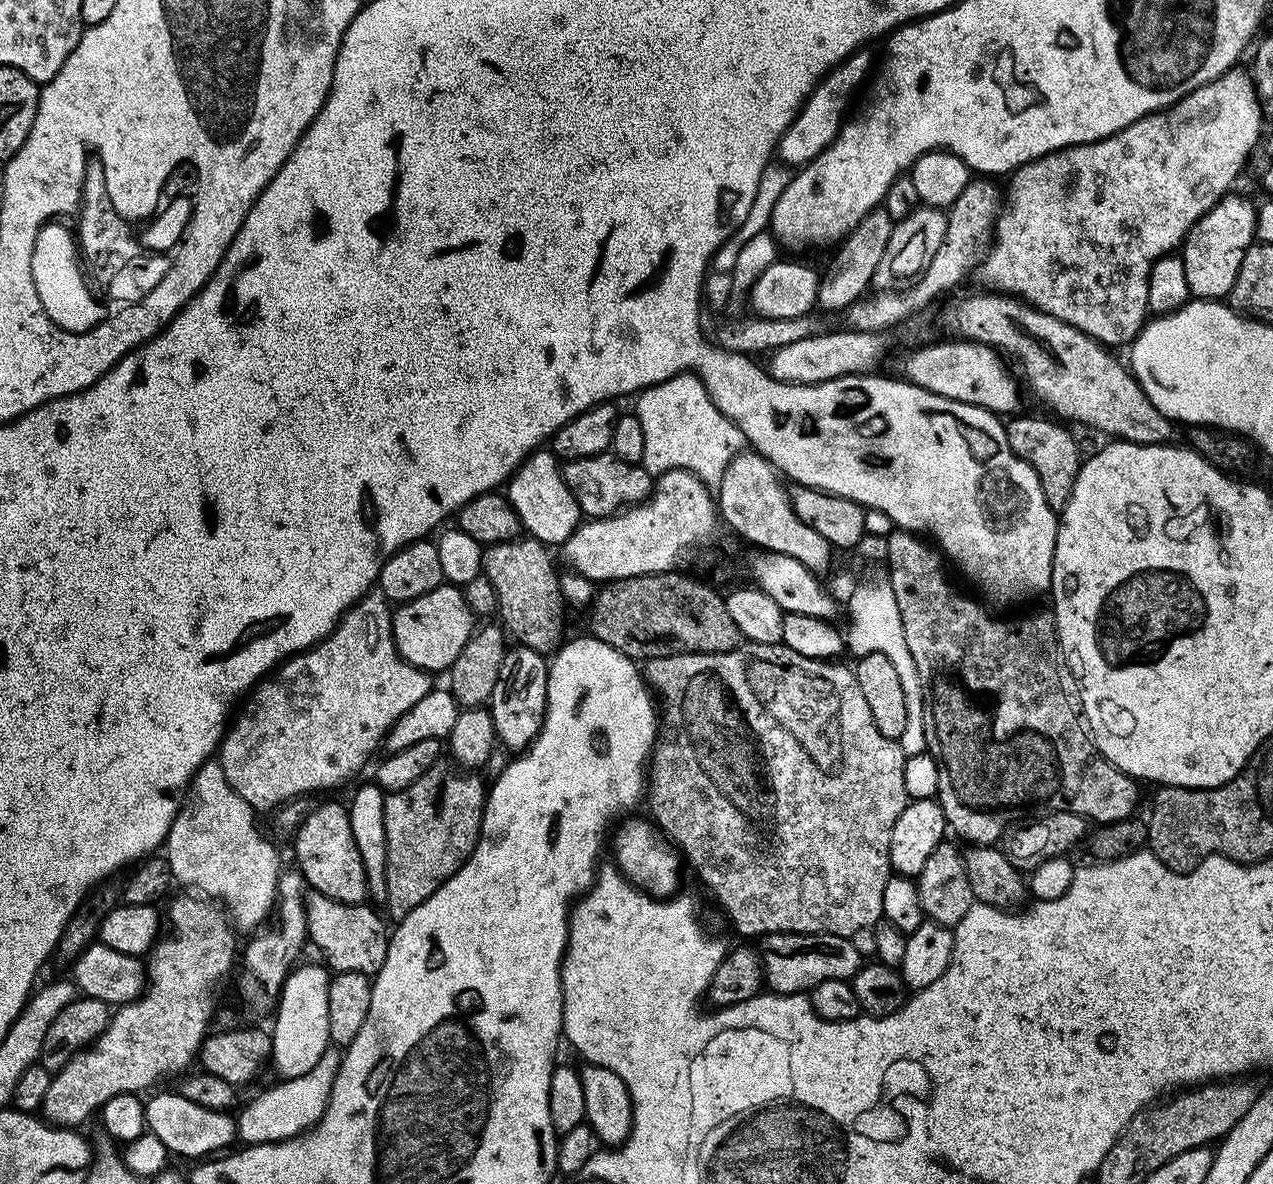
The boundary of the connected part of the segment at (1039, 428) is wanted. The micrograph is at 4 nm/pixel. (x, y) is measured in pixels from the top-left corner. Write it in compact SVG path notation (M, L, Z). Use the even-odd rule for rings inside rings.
M1013 415L1004 426L1010 450L1014 450L1016 457L1025 460L1034 470L1034 474L1038 474L1038 482L1042 486L1042 494L1046 494L1046 502L1052 507L1053 512L1059 514L1070 502L1074 482L1078 478L1082 463L1080 448L1072 437L1073 429L1047 415L1044 415L1045 417L1020 415Z

